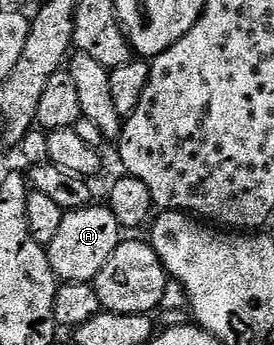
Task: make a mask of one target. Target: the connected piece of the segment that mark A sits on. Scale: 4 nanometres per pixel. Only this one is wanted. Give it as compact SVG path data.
M98 203L86 205L84 209L68 209L61 219L61 227L53 243L45 246L47 258L56 278L64 281L94 282L96 275L109 263L109 255L117 251L121 240L121 227L109 207L103 209Z

